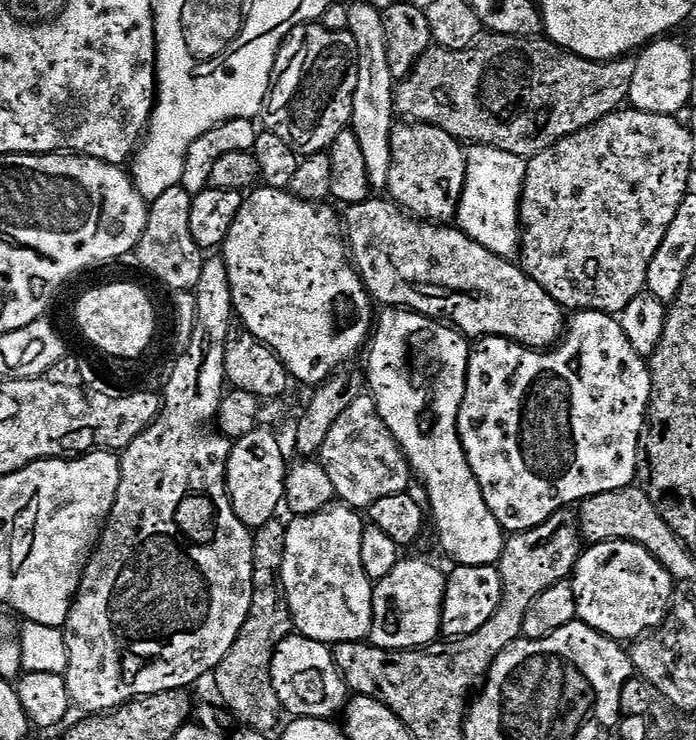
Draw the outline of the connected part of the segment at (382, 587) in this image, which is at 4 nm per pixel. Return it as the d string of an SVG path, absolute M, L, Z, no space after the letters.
M401 558L386 578L375 581L372 590L372 645L391 652L405 652L437 643L442 636L440 619L447 585L445 569L428 560Z

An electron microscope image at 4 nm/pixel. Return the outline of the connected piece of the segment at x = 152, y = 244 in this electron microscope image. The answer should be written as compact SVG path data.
M182 187L165 190L159 198L151 201L148 210L148 221L142 238L136 243L134 259L153 276L160 284L172 288L173 293L191 292L202 278L202 266L206 259L205 249L194 242L190 234L190 206L192 197Z

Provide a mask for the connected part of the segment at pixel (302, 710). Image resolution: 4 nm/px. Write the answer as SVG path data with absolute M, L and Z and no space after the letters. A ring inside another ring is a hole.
M299 634L278 642L278 650L274 650L274 658L270 662L270 678L274 682L274 694L278 694L281 709L292 718L305 716L332 720L335 712L336 715L343 713L350 699L350 689L334 662L332 648Z

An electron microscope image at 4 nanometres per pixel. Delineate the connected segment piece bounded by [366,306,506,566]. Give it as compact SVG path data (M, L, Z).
M388 306L381 312L384 313L381 316L379 313L366 348L366 388L376 401L377 414L400 444L415 479L424 483L431 519L432 516L436 519L440 544L448 551L449 558L456 560L452 562L466 566L499 565L506 533L498 518L490 514L486 498L482 498L482 486L478 486L478 478L474 478L474 470L470 470L470 462L458 434L458 414L466 394L469 341L447 323L409 312L407 308Z

